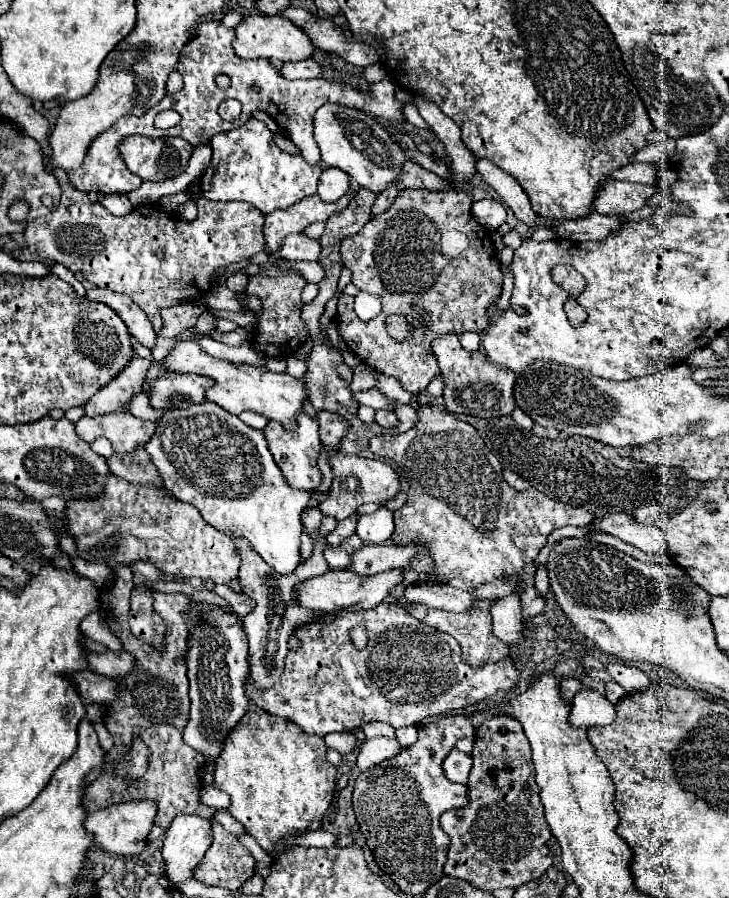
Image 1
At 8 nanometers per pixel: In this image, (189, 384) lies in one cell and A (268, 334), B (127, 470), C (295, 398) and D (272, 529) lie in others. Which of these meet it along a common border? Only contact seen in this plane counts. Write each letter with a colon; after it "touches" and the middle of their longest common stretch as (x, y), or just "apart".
A: apart
B: apart
C: touches (197, 373)
D: touches (185, 407)

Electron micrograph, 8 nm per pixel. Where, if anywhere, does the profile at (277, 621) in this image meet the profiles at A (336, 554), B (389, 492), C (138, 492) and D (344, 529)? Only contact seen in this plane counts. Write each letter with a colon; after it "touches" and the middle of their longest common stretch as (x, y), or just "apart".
A: touches (323, 555)
B: touches (332, 516)
C: touches (238, 554)
D: touches (331, 530)

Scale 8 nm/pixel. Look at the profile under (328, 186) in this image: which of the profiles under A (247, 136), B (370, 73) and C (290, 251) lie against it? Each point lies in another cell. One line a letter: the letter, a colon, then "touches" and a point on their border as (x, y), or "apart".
A: touches (318, 181)
B: apart
C: apart

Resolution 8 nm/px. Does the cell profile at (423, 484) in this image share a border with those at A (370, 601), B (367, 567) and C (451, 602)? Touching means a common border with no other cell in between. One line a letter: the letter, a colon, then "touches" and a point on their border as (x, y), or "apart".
A: touches (398, 585)
B: touches (415, 554)
C: touches (436, 582)

